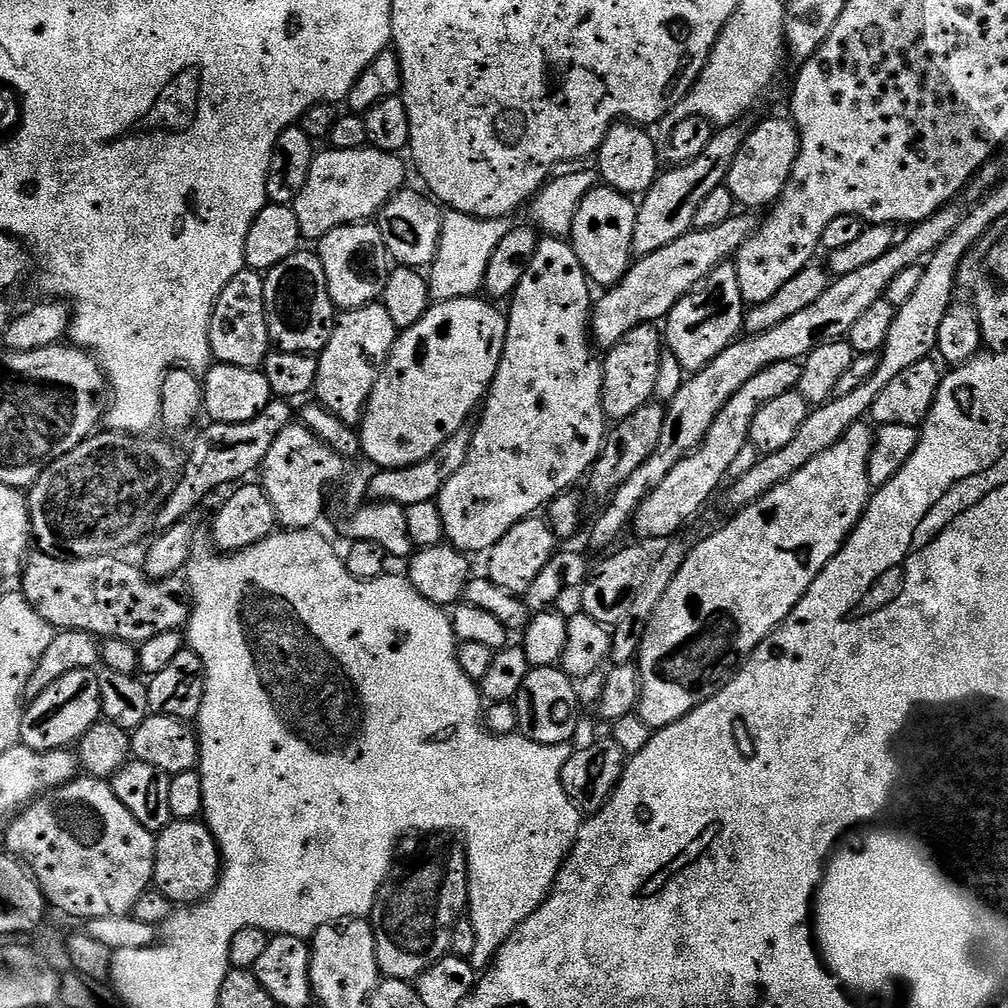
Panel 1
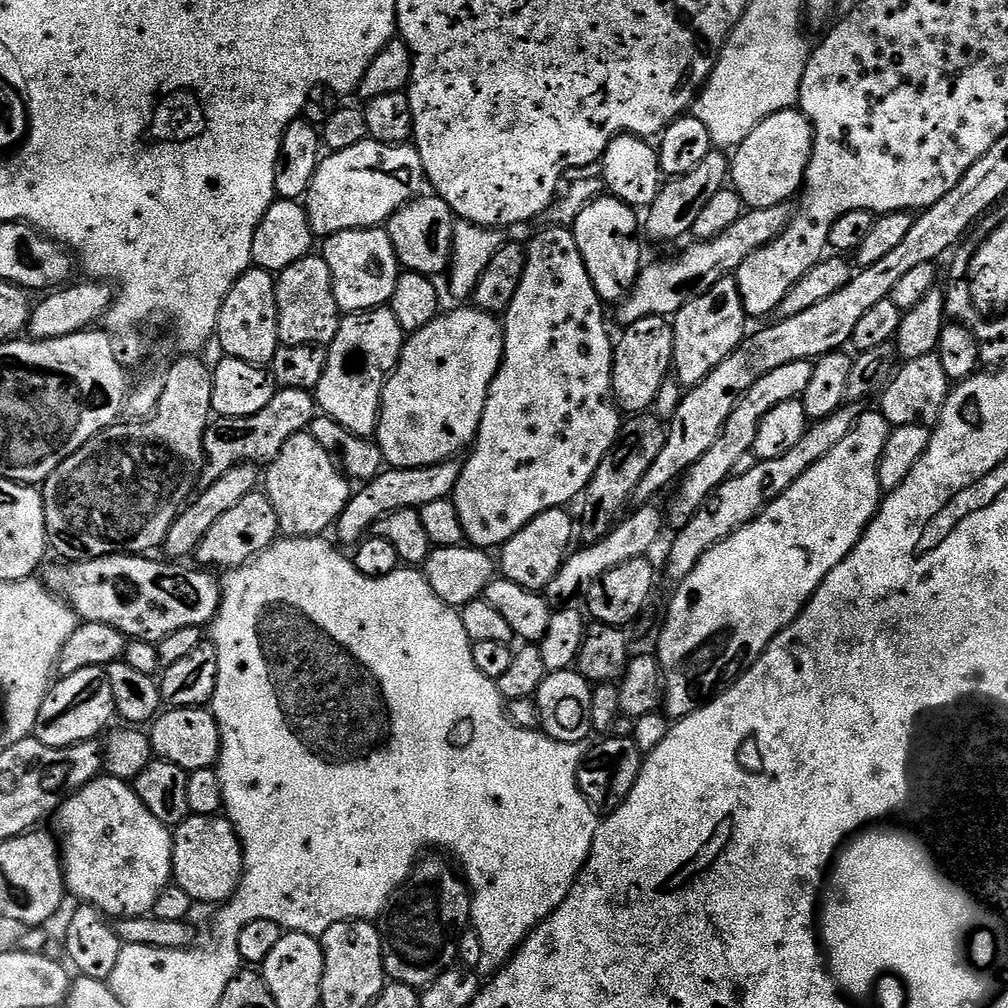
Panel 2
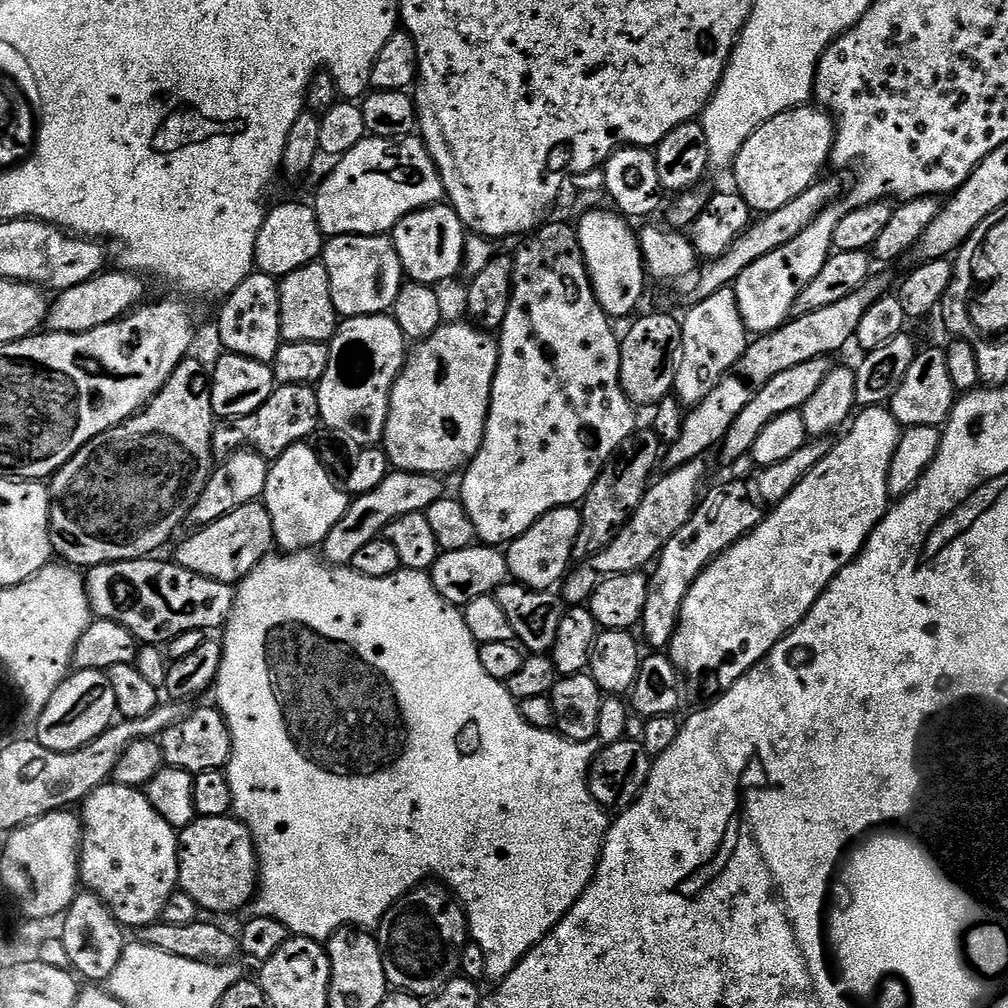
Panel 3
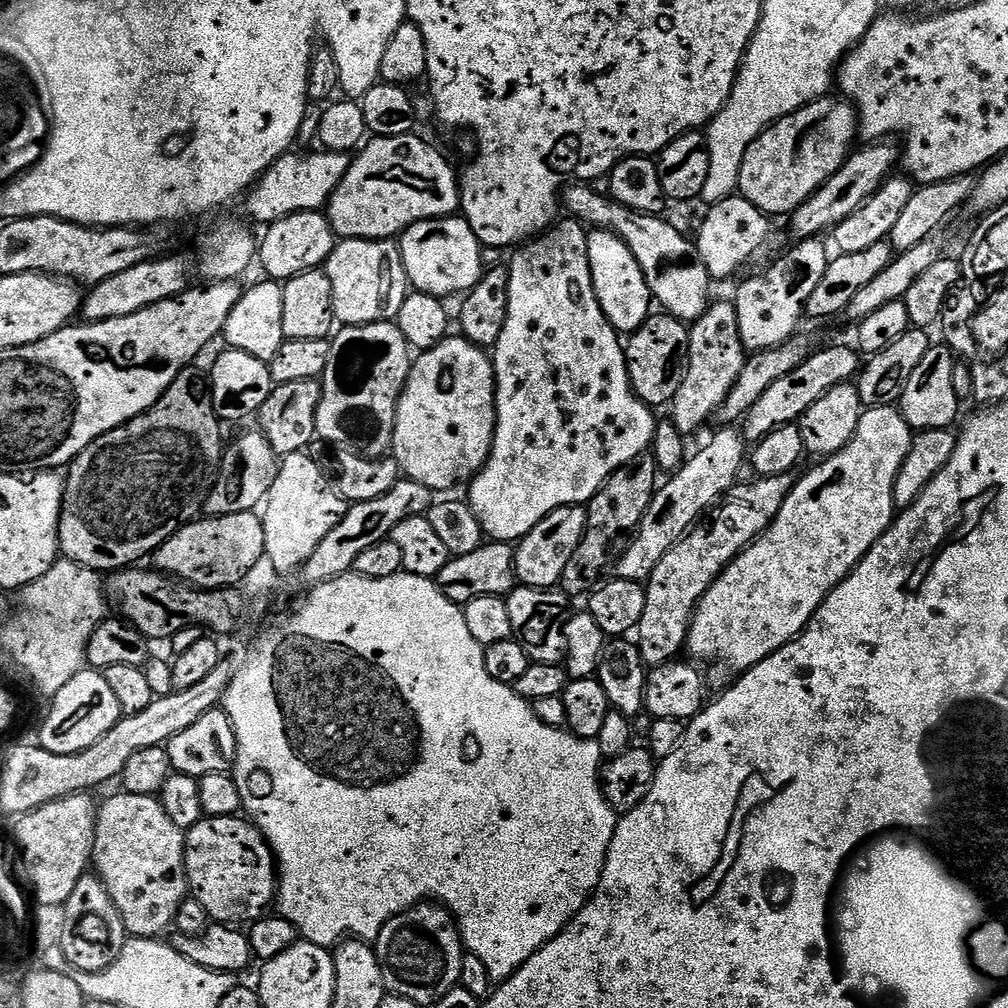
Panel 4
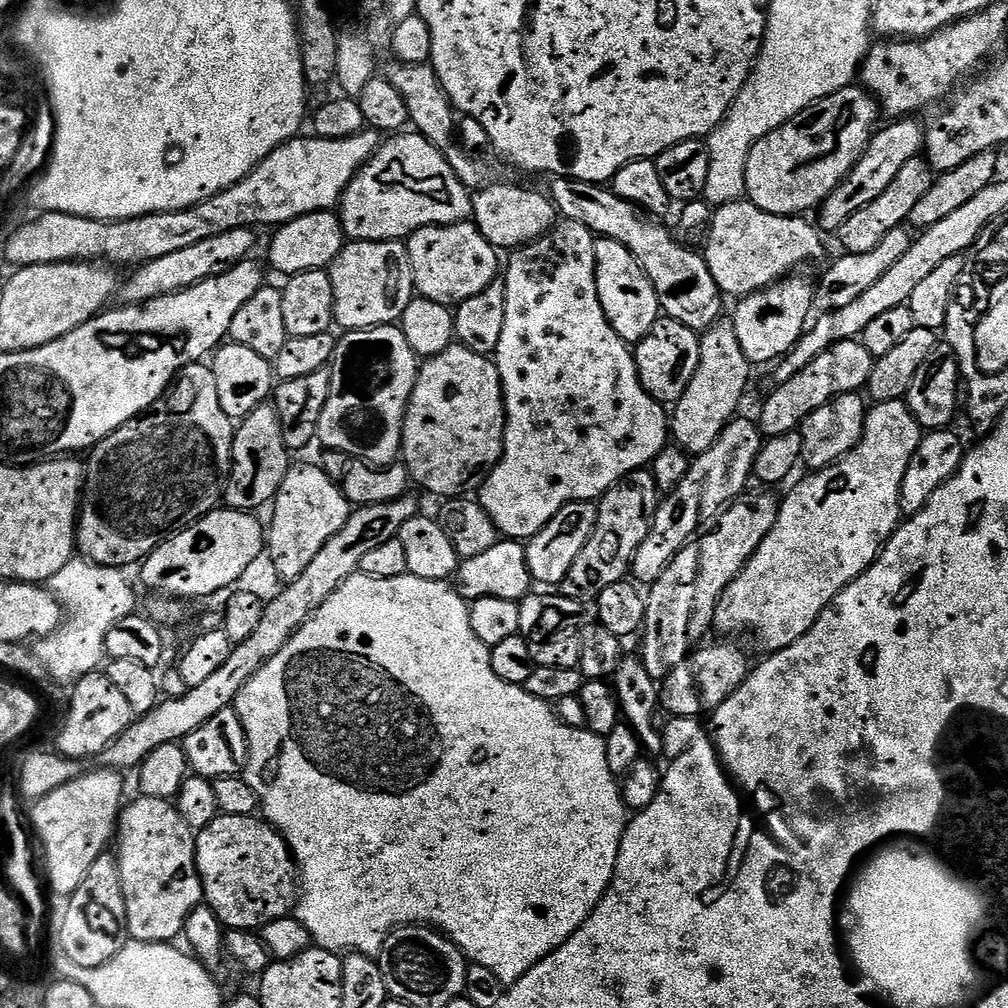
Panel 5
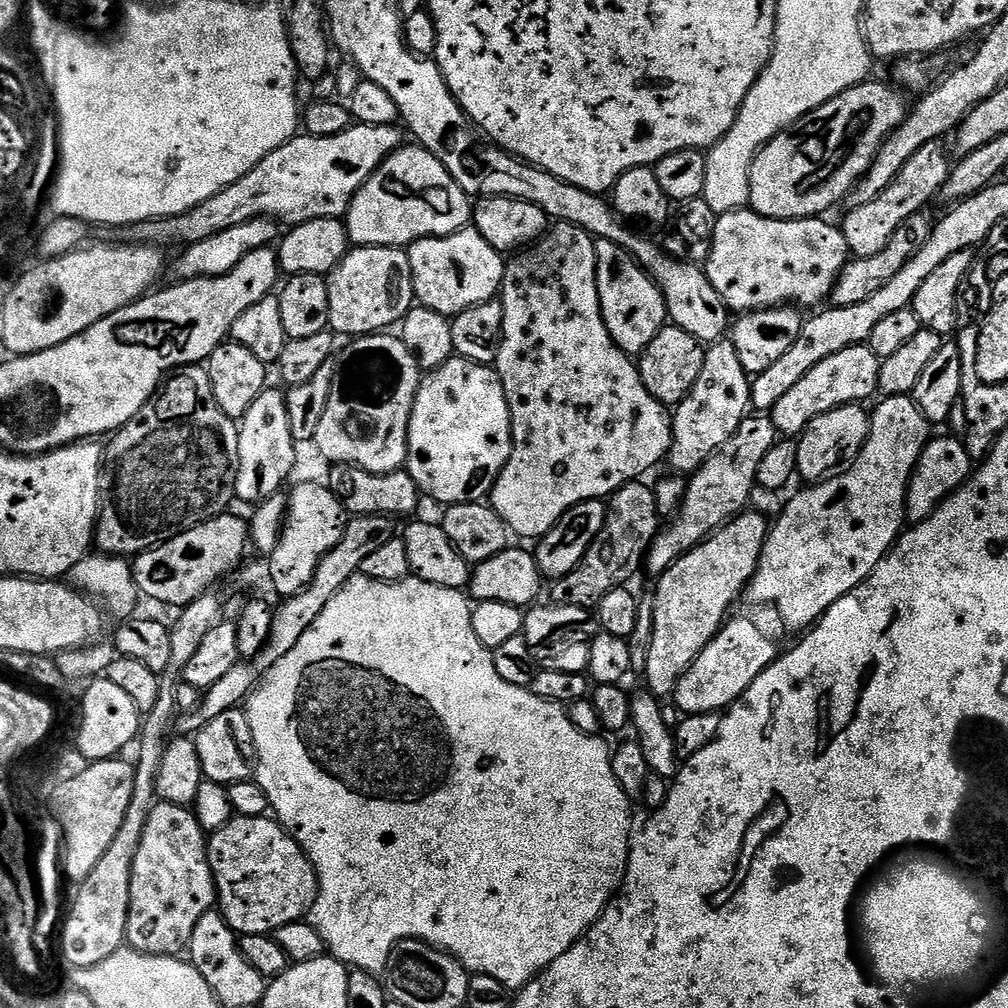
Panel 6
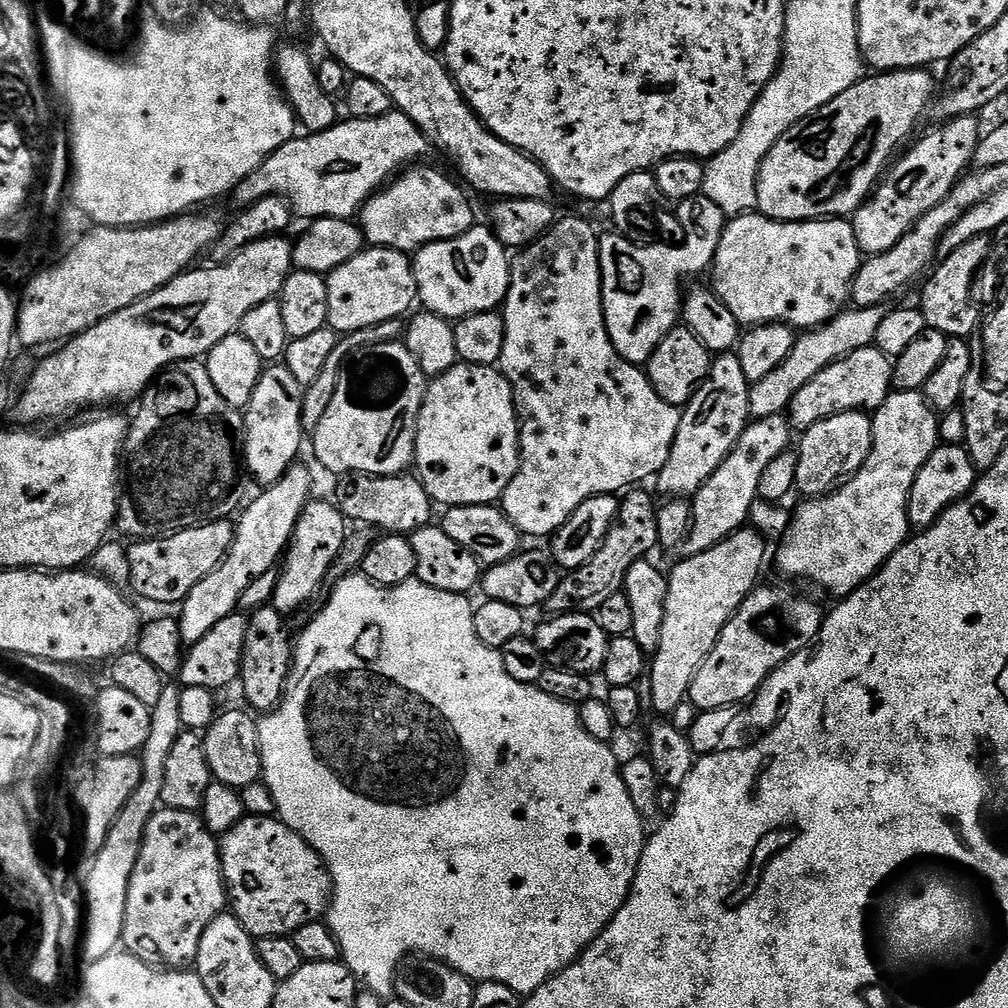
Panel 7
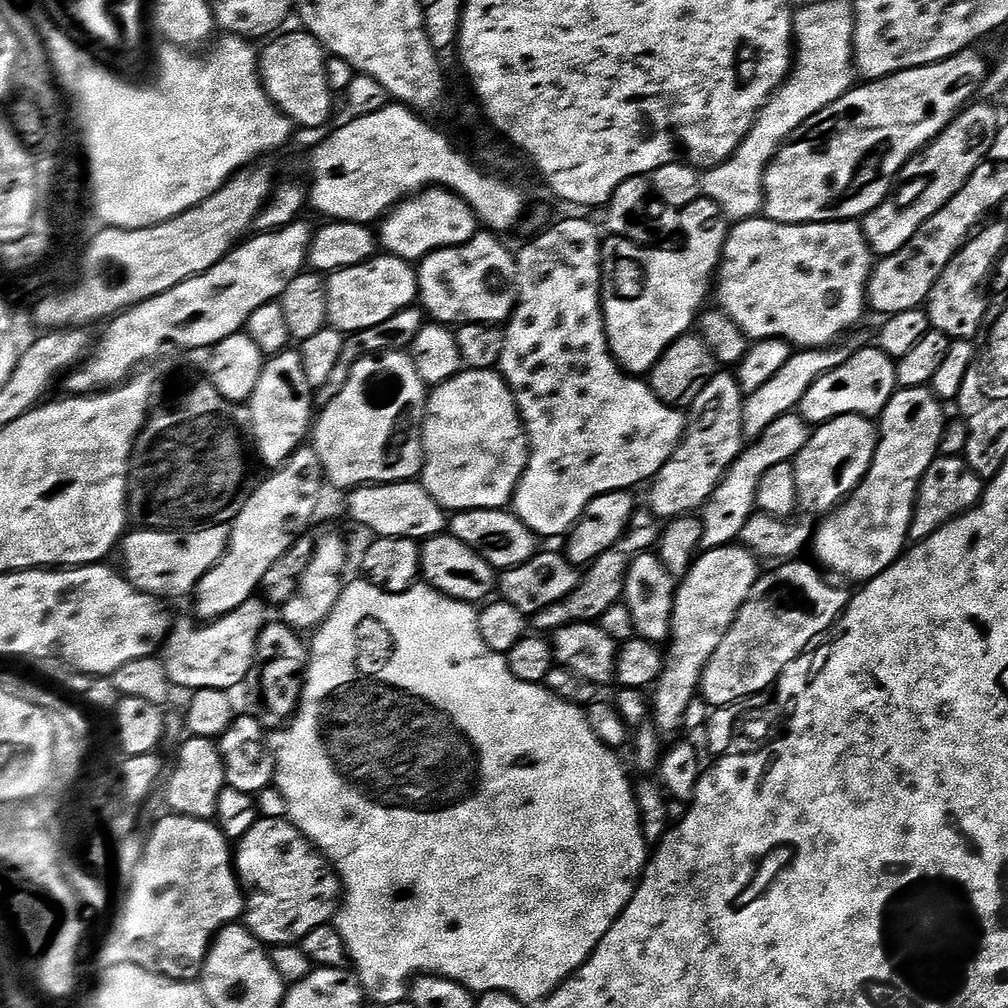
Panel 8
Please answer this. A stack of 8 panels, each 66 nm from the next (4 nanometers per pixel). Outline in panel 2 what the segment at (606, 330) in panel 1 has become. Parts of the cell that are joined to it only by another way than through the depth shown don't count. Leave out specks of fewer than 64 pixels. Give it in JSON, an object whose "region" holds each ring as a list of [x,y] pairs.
{"region":[[[791,203],[778,206],[766,206],[765,208],[748,208],[741,211],[738,222],[734,226],[726,226],[722,234],[718,234],[709,240],[692,242],[681,256],[673,260],[660,260],[657,264],[645,263],[640,270],[640,277],[634,282],[634,286],[628,291],[628,295],[619,301],[616,316],[621,320],[621,325],[627,326],[638,322],[642,318],[662,316],[675,317],[677,312],[686,306],[695,296],[706,294],[714,282],[733,275],[762,246],[774,242],[784,233],[784,227],[792,221],[794,208]]]}

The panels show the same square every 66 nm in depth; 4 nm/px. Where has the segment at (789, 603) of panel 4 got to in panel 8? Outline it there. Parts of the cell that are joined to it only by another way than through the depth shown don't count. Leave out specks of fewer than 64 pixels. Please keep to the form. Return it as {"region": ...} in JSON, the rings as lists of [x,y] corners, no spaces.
{"region":[[[928,386],[900,388],[892,395],[890,402],[878,417],[878,439],[866,478],[862,478],[860,485],[836,511],[829,512],[817,523],[820,525],[816,528],[817,558],[815,559],[829,573],[837,572],[840,576],[849,576],[852,580],[867,582],[882,574],[895,560],[899,560],[904,555],[910,544],[908,531],[912,525],[912,508],[916,504],[916,491],[920,479],[936,461],[940,451],[942,430],[946,423],[944,408],[945,405]]]}

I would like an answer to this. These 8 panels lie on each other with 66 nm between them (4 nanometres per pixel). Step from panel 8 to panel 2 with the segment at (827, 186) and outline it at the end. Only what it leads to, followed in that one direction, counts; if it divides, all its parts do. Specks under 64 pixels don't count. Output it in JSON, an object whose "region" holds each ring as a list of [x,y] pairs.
{"region":[[[787,108],[778,114],[770,114],[731,153],[730,156],[730,184],[740,195],[741,201],[748,208],[765,208],[787,204],[803,189],[806,166],[810,162],[812,153],[812,124],[803,112],[796,108]]]}

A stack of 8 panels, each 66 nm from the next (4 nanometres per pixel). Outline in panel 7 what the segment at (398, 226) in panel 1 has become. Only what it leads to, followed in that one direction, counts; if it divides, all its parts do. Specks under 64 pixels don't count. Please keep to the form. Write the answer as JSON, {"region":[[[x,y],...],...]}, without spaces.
{"region":[[[474,226],[461,236],[428,244],[419,249],[412,260],[419,303],[449,322],[470,314],[497,311],[508,297],[512,281],[509,249],[500,243],[491,227],[480,227]]]}

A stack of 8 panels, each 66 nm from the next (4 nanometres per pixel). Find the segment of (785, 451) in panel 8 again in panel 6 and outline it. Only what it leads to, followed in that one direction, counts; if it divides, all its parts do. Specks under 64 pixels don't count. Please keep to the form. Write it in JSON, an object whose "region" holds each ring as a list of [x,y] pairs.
{"region":[[[749,414],[740,423],[730,442],[719,448],[697,472],[691,473],[682,506],[671,517],[669,524],[672,525],[669,528],[668,525],[661,527],[656,533],[656,541],[648,550],[646,572],[648,568],[652,578],[658,578],[671,564],[678,563],[687,552],[704,543],[713,532],[749,507],[751,492],[757,487],[758,466],[777,439],[778,433],[771,415]]]}

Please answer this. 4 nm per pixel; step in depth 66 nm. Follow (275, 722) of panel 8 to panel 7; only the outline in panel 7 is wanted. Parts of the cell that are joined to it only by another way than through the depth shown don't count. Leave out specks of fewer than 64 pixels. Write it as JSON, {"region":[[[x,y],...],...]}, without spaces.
{"region":[[[271,606],[255,609],[248,616],[244,661],[240,663],[239,679],[242,684],[244,680],[244,696],[249,704],[247,707],[260,714],[267,714],[280,704],[288,683],[288,673],[292,671],[294,644],[291,639],[288,641],[284,620],[285,613]]]}

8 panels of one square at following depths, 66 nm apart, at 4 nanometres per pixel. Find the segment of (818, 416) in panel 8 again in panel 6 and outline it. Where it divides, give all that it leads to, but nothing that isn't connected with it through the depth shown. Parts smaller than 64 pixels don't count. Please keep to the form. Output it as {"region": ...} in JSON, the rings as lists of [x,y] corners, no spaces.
{"region":[[[867,343],[855,344],[846,350],[838,350],[838,354],[830,354],[830,358],[822,358],[810,374],[804,375],[791,390],[786,390],[786,395],[778,398],[772,407],[770,415],[777,433],[784,438],[799,438],[818,414],[826,414],[847,404],[868,402],[864,400],[877,395],[880,387],[880,361]]]}

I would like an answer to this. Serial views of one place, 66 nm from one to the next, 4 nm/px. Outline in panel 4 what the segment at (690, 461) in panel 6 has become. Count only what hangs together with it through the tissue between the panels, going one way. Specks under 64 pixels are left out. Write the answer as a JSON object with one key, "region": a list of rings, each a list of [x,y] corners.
{"region":[[[724,300],[709,303],[708,309],[696,320],[691,321],[688,329],[690,338],[690,354],[686,378],[682,378],[682,386],[678,386],[678,394],[674,394],[670,405],[670,418],[674,426],[685,434],[696,432],[707,420],[716,415],[722,401],[728,397],[734,382],[738,382],[738,374],[742,374],[742,366],[746,359],[746,349],[738,330],[738,314],[735,303]]]}

